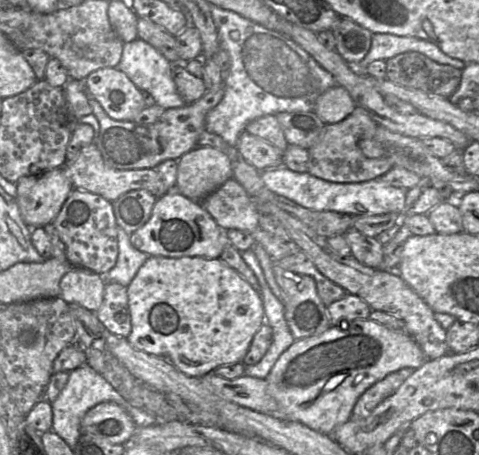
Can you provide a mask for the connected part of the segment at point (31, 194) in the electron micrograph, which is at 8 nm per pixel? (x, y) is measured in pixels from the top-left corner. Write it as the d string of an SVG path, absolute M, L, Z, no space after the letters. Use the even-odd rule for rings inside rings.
M64 167L23 177L16 188L21 217L31 229L53 223L74 189Z

